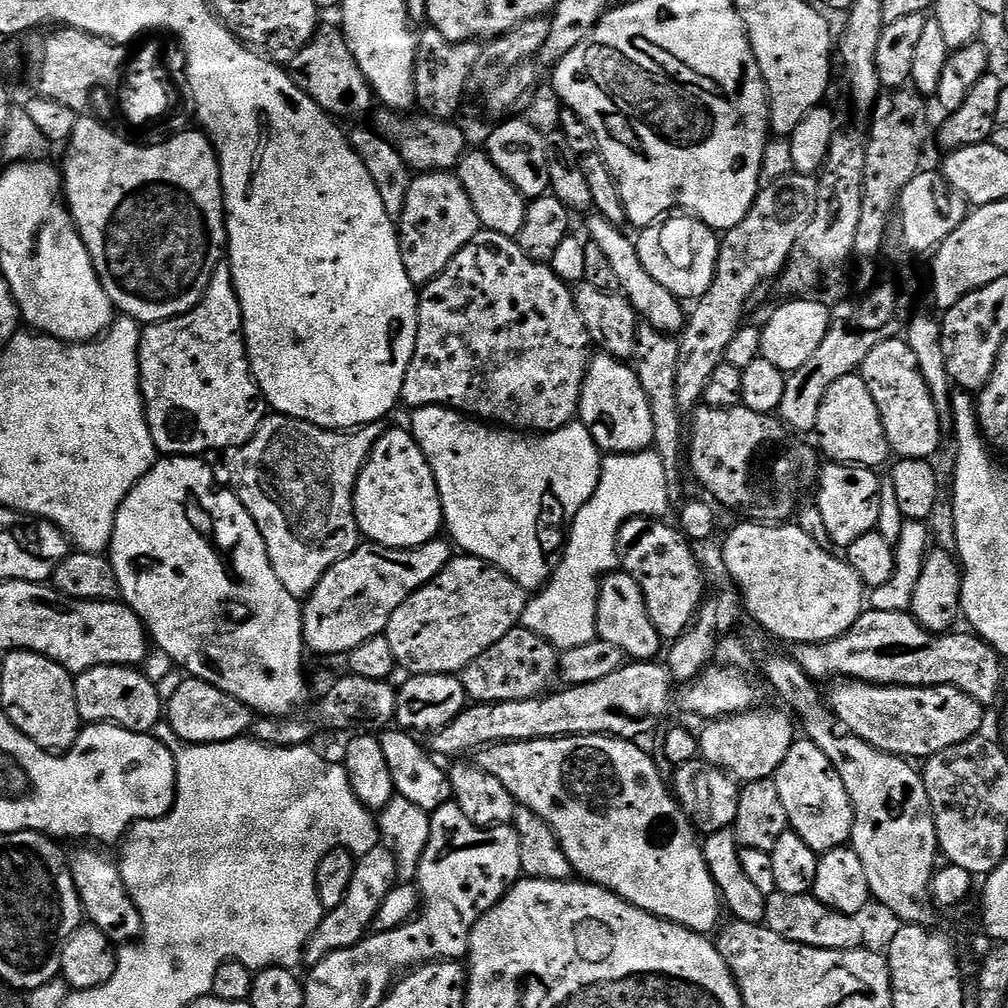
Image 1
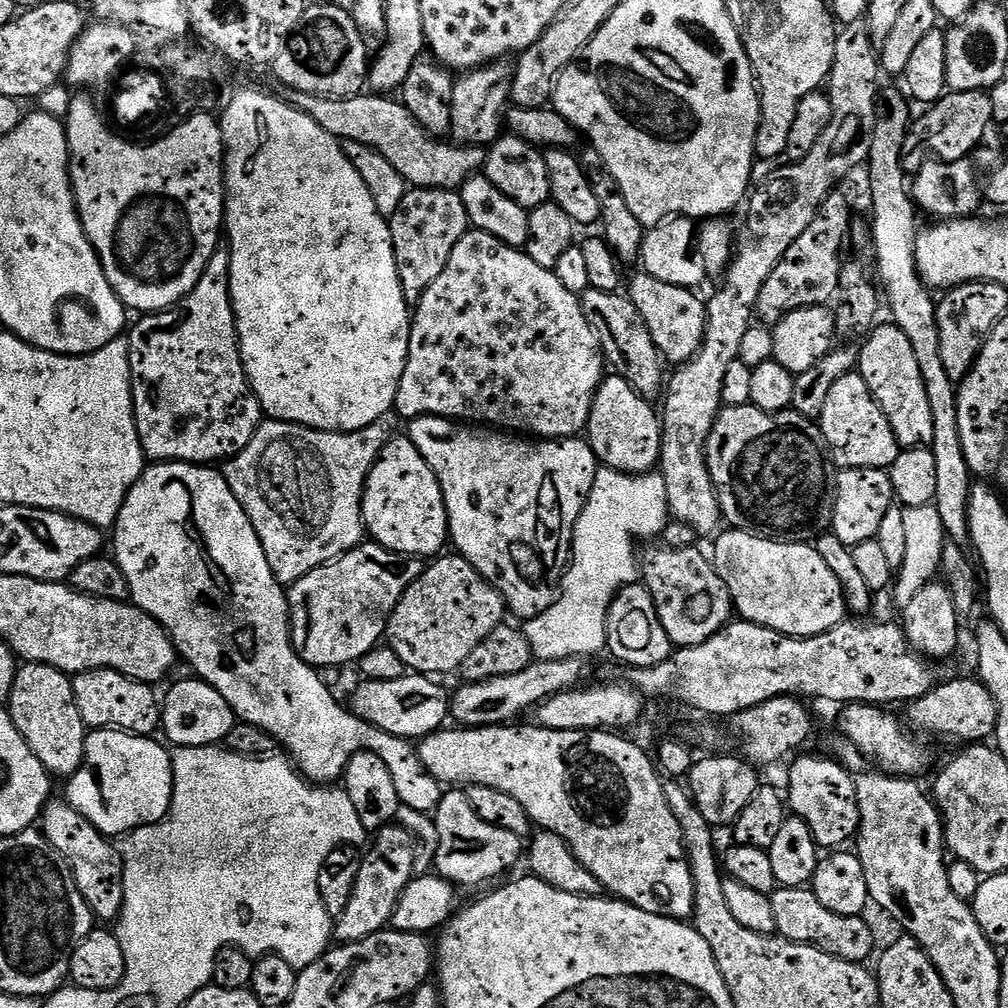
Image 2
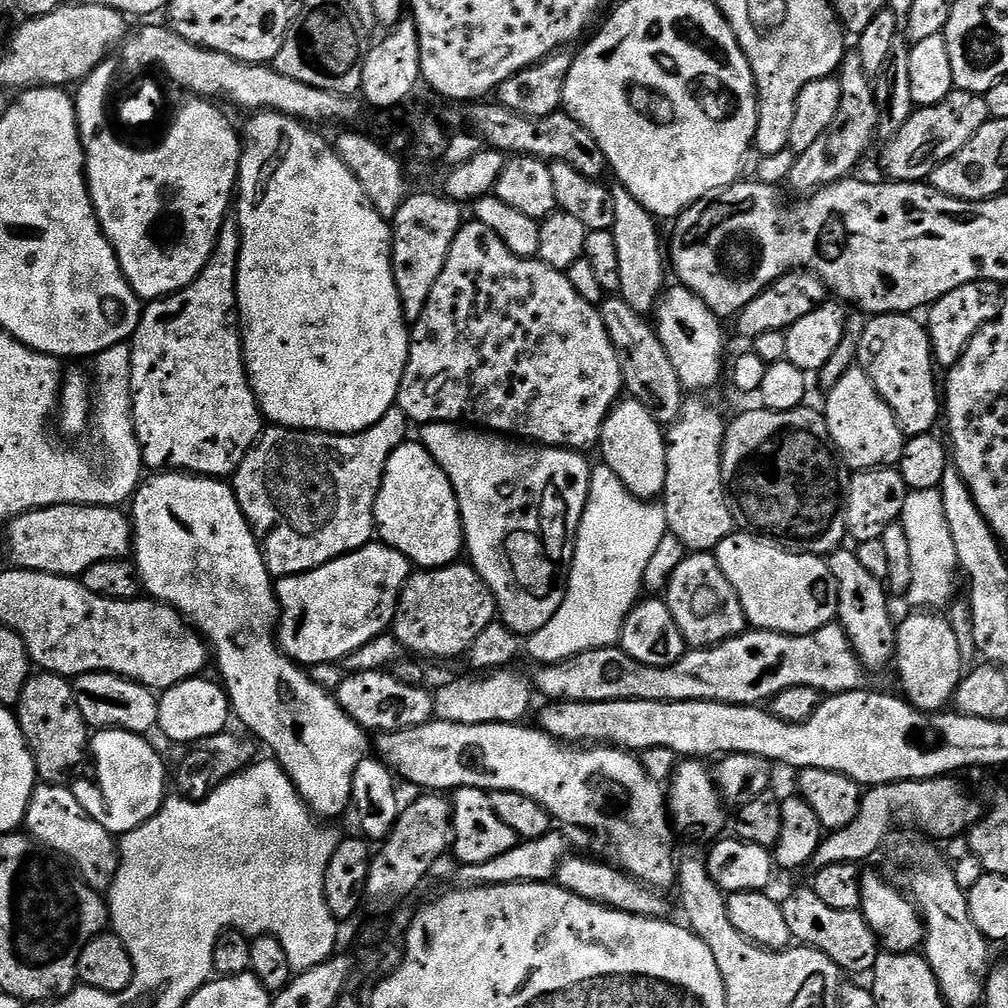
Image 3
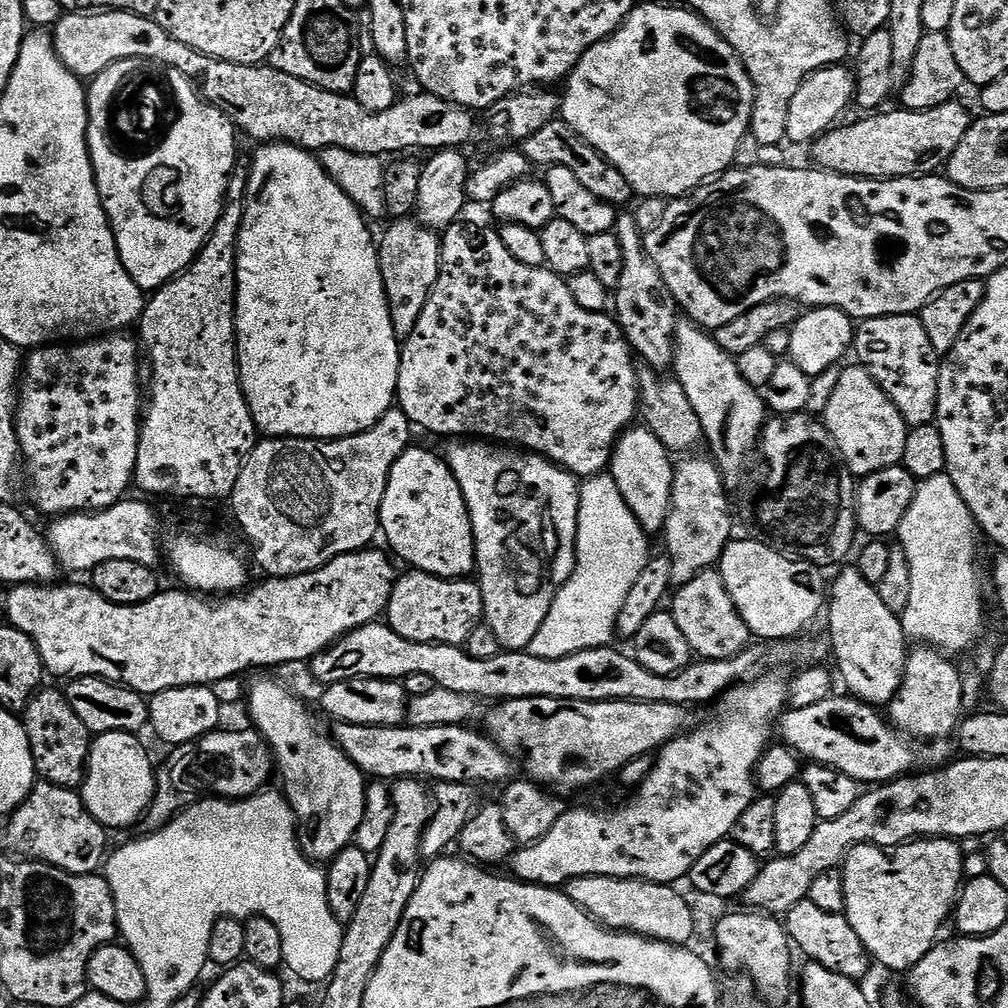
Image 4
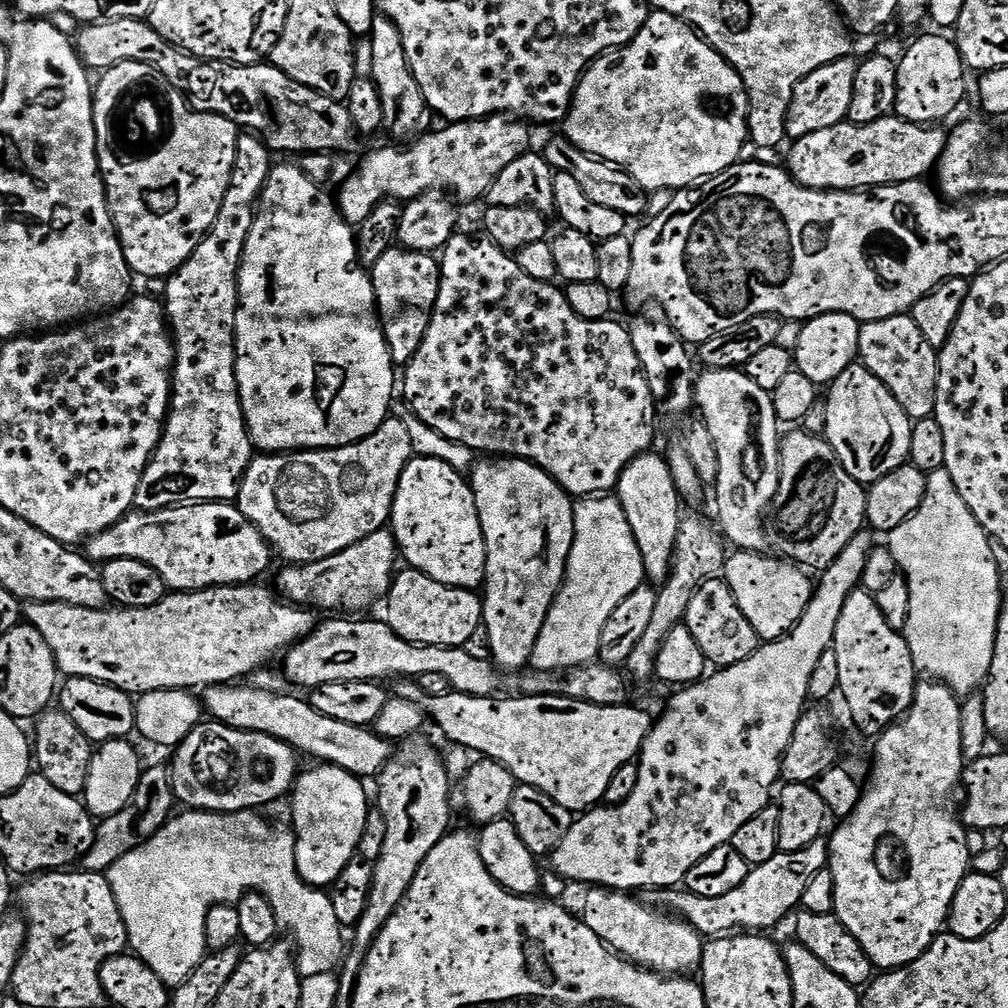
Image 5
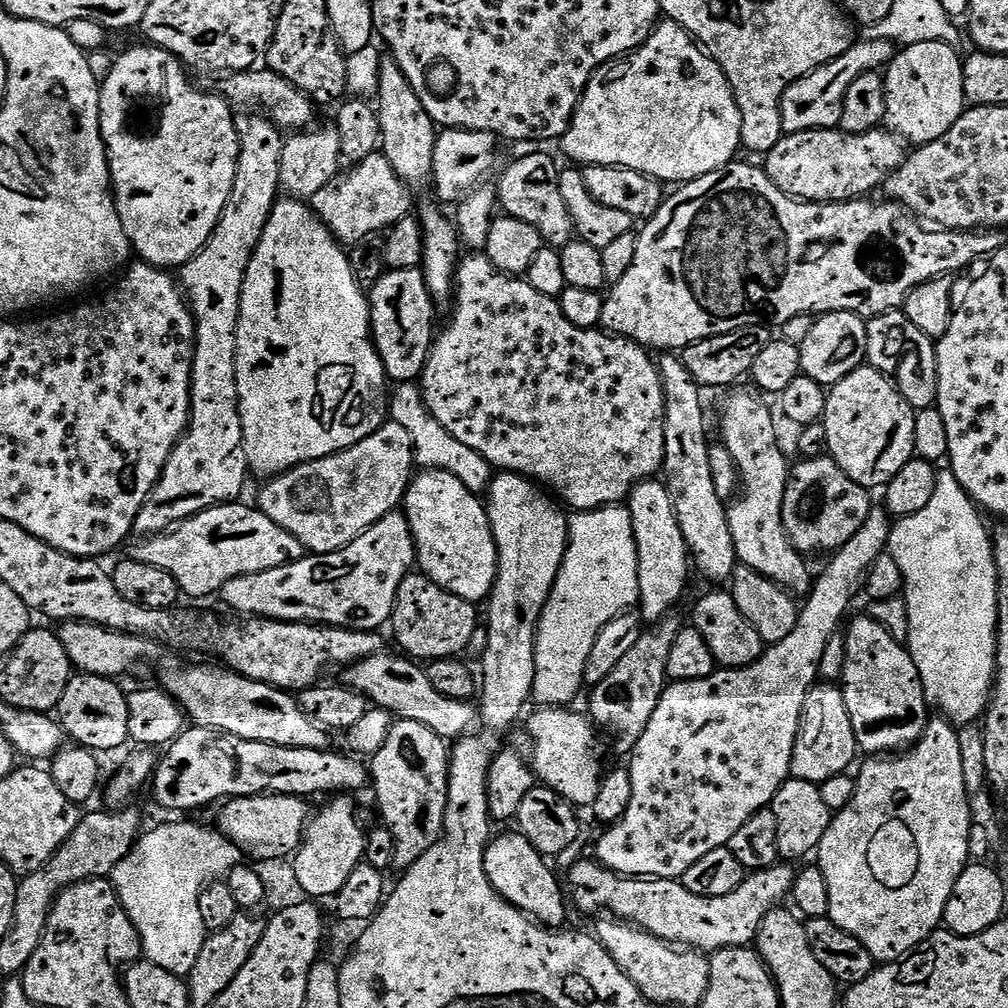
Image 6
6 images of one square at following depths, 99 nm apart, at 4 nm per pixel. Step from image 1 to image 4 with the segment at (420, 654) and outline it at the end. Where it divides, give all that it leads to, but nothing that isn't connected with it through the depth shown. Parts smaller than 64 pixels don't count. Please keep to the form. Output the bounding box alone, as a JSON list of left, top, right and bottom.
[386,570,484,646]

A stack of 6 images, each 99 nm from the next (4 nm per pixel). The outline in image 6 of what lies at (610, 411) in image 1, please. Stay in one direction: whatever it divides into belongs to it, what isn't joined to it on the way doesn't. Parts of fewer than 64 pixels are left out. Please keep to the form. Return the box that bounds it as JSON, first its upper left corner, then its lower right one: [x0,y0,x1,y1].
[626,479,690,622]

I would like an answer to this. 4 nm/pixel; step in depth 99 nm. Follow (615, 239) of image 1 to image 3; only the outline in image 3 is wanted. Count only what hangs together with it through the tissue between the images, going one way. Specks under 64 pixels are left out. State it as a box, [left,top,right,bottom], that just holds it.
[654,287,725,394]

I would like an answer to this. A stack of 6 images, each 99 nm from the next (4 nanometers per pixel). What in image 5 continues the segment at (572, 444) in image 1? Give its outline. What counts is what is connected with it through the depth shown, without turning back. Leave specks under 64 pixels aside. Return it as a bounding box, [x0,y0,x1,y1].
[470,458,576,674]

